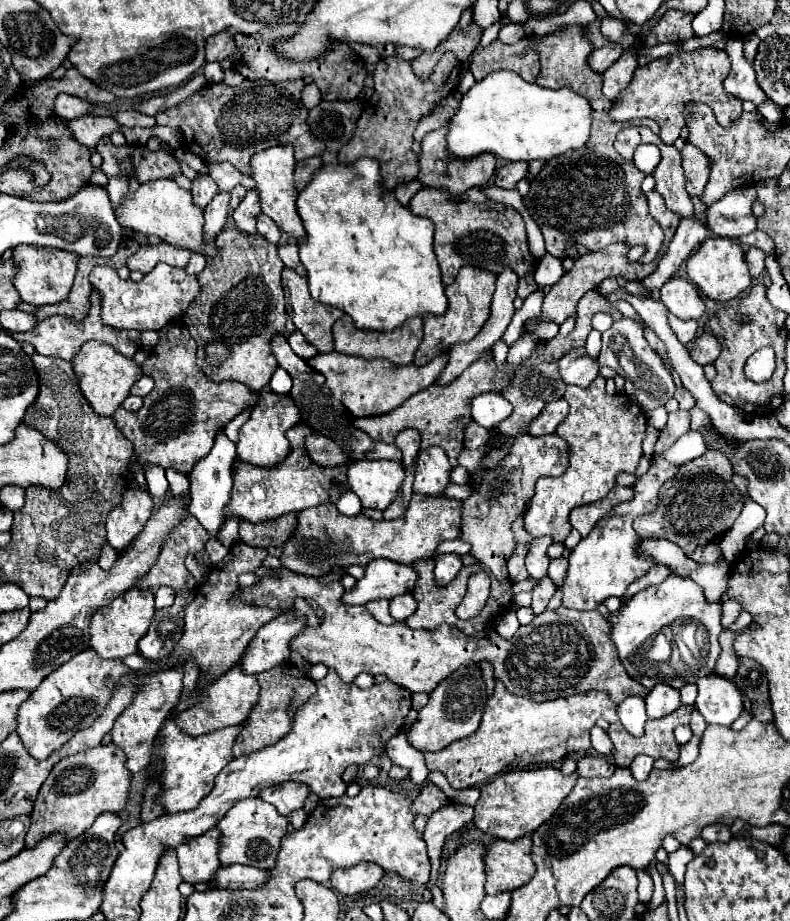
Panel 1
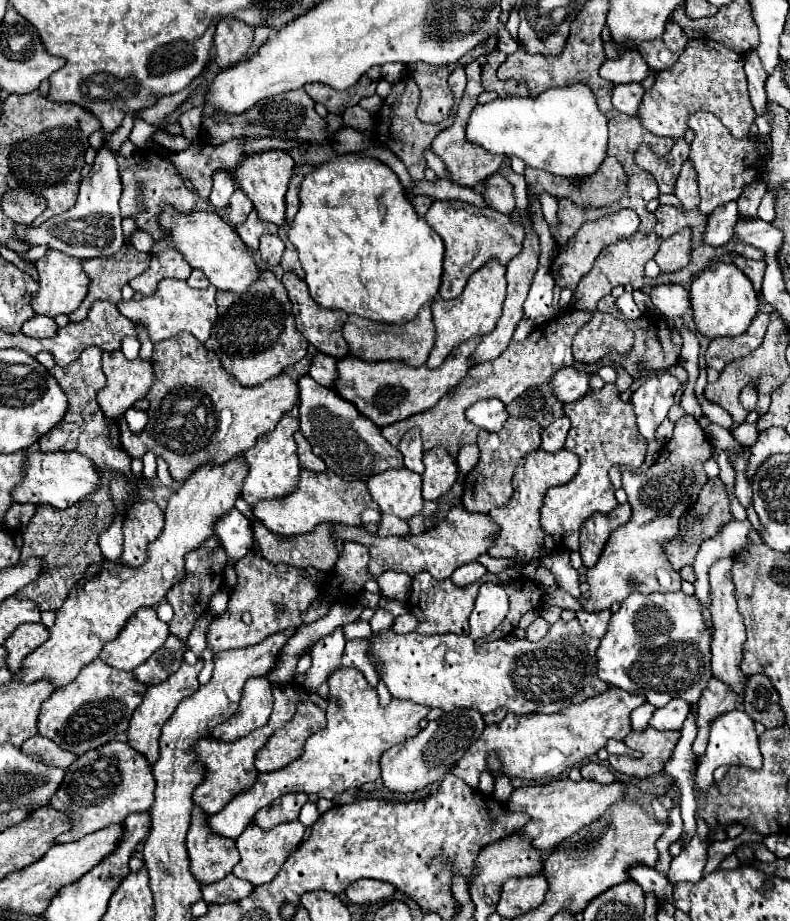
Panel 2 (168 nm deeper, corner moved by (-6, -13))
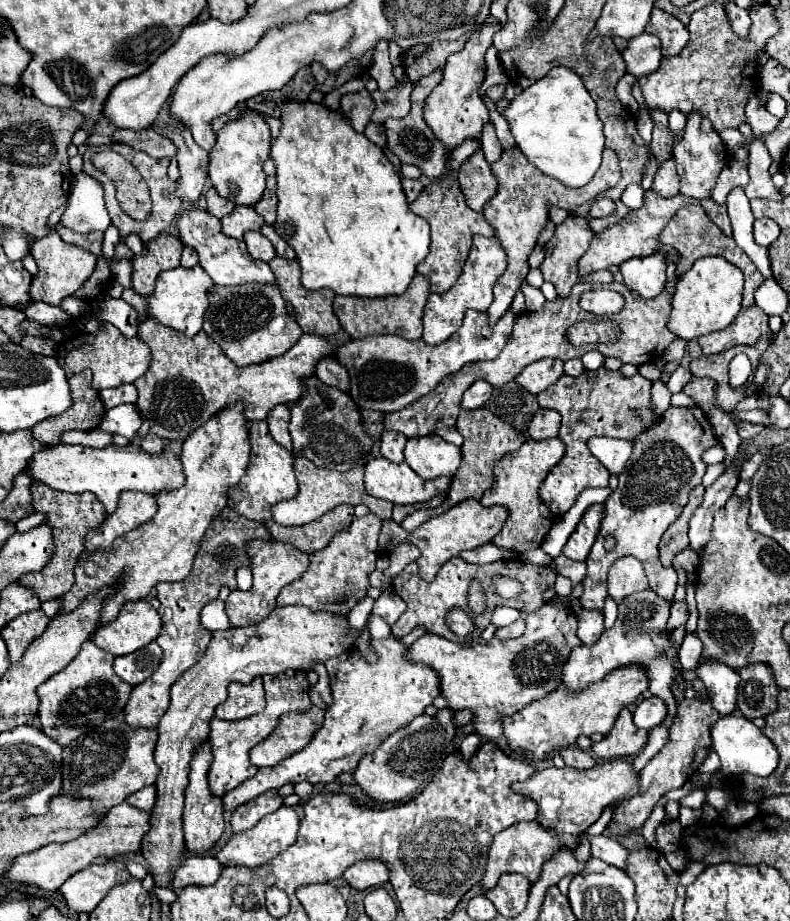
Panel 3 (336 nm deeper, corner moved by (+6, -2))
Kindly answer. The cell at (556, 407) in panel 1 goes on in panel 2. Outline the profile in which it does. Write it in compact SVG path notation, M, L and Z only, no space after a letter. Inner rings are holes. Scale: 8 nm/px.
M559 417L555 419L555 423L551 423L547 429L541 431L541 449L543 451L561 451L565 447L565 439L567 439L567 433L569 433L569 425L571 421L567 421L567 417Z

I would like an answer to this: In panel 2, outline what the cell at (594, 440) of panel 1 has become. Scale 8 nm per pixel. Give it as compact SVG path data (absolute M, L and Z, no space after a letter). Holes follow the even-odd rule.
M609 383L599 391L589 391L581 399L569 405L563 405L565 415L571 421L565 449L579 455L581 467L573 477L573 481L547 491L545 503L541 509L541 527L547 535L551 535L557 541L557 545L569 551L579 549L579 529L593 513L597 511L609 513L617 507L615 487L611 485L609 473L607 473L611 465L619 463L629 469L643 465L645 439L637 429L633 405L621 401L619 393L621 391L617 389L617 385Z

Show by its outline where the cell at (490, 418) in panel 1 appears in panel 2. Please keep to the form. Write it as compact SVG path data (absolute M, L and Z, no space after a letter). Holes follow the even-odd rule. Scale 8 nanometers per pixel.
M485 399L467 409L467 419L485 431L499 431L507 417L505 405L499 399Z

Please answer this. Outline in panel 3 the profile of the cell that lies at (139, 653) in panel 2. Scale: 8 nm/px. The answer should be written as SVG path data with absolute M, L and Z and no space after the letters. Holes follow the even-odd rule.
M147 600L125 602L115 622L99 628L93 642L113 656L131 654L159 636L161 618Z

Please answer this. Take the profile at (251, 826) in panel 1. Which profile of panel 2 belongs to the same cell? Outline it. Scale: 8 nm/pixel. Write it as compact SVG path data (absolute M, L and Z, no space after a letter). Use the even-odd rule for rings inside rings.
M299 821L293 823L281 823L269 831L263 831L259 827L255 827L255 823L251 823L239 837L237 837L237 849L241 853L241 861L233 867L233 875L239 879L245 879L249 883L257 885L265 885L269 881L275 879L275 875L279 873L281 865L285 863L285 859L299 847L301 839L303 839L305 827Z

